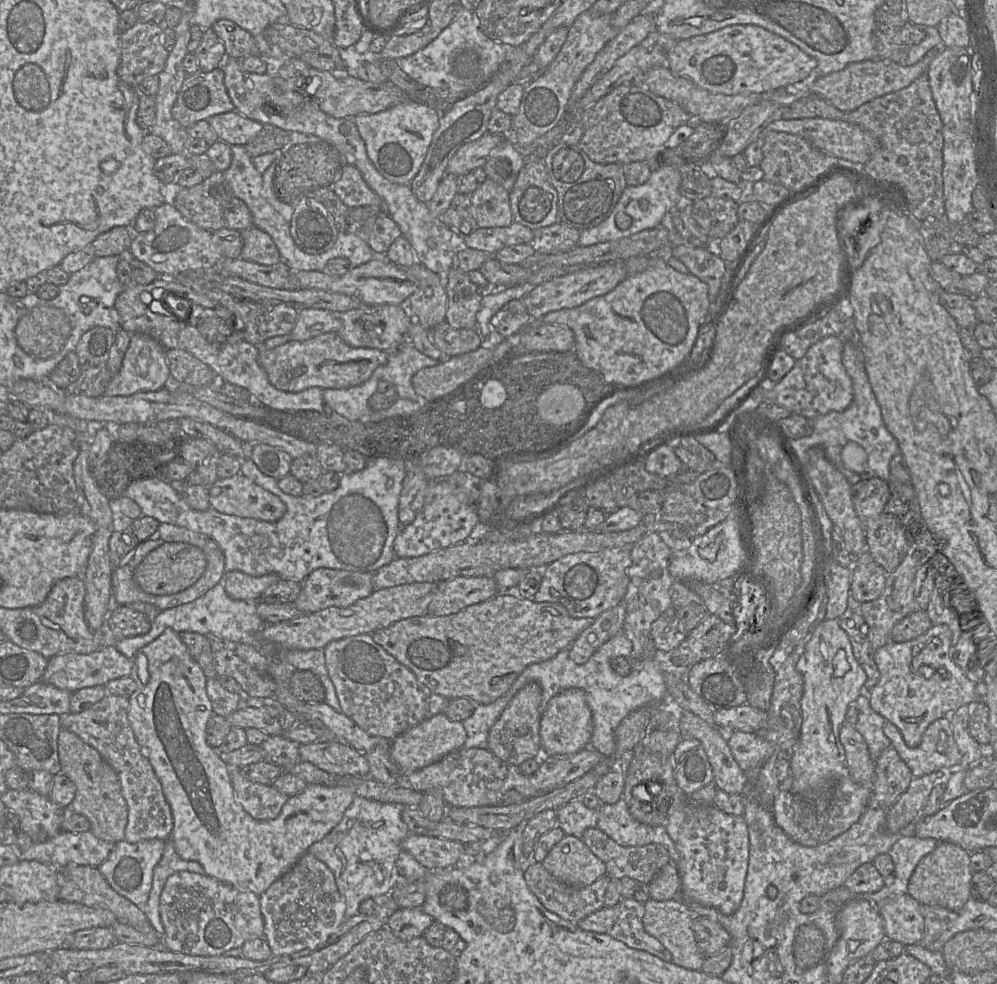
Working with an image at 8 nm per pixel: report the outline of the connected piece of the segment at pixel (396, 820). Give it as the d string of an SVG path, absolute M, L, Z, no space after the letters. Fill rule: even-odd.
M356 796L351 805L345 810L340 823L322 840L313 843L308 848L307 852L324 862L333 872L338 890L346 904L346 919L359 914L359 905L363 900L391 894L399 886L402 879L398 874L395 862L402 850L402 841L410 833L407 824L401 817L404 807L403 804L382 803Z

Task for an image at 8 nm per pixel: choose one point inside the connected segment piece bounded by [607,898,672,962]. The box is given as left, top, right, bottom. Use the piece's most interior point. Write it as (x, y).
(628, 928)

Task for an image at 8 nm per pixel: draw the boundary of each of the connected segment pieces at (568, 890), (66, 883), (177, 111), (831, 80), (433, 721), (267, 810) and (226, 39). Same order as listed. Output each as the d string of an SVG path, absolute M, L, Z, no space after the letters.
M529 860L525 865L524 878L531 892L547 910L572 923L577 923L604 907L605 893L611 881L611 878L605 875L589 886L568 885L554 878L542 863L532 860Z
M69 864L57 869L59 900L80 903L89 907L111 911L120 923L135 928L141 933L156 932L146 914L131 901L118 894L106 881L97 867Z
M216 68L186 77L172 107L172 116L184 128L189 128L198 121L234 110L224 83L224 72Z
M942 41L929 50L925 56L914 65L901 65L881 59L853 62L840 71L818 77L810 85L810 93L820 96L840 111L851 112L873 99L908 87L918 77L927 72L930 63L942 53L945 48L946 46Z
M440 713L420 722L394 739L391 743L390 754L402 774L402 782L404 783L404 778L407 775L440 760L450 752L462 748L466 739L467 733L463 724L452 721L444 713Z
M228 765L228 773L236 802L240 804L251 817L256 820L273 820L280 815L284 804L289 799L288 795L278 791L271 784L260 784L250 781L241 773L241 767Z
M228 19L218 20L212 29L224 43L227 57L244 59L248 56L259 56L255 38L235 22Z

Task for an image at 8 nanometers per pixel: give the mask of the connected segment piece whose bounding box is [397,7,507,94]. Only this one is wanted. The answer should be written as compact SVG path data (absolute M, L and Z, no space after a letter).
M462 8L452 22L425 48L397 59L400 68L423 86L470 94L498 72L507 47L489 38L480 28L471 8Z

